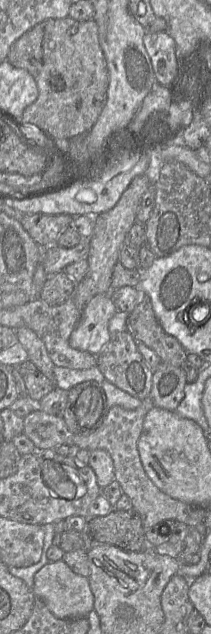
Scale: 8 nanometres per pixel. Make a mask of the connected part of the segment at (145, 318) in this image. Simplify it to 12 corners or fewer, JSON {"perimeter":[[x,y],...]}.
{"perimeter":[[149,296],[128,315],[127,331],[162,362],[182,368],[187,351],[163,330]]}

